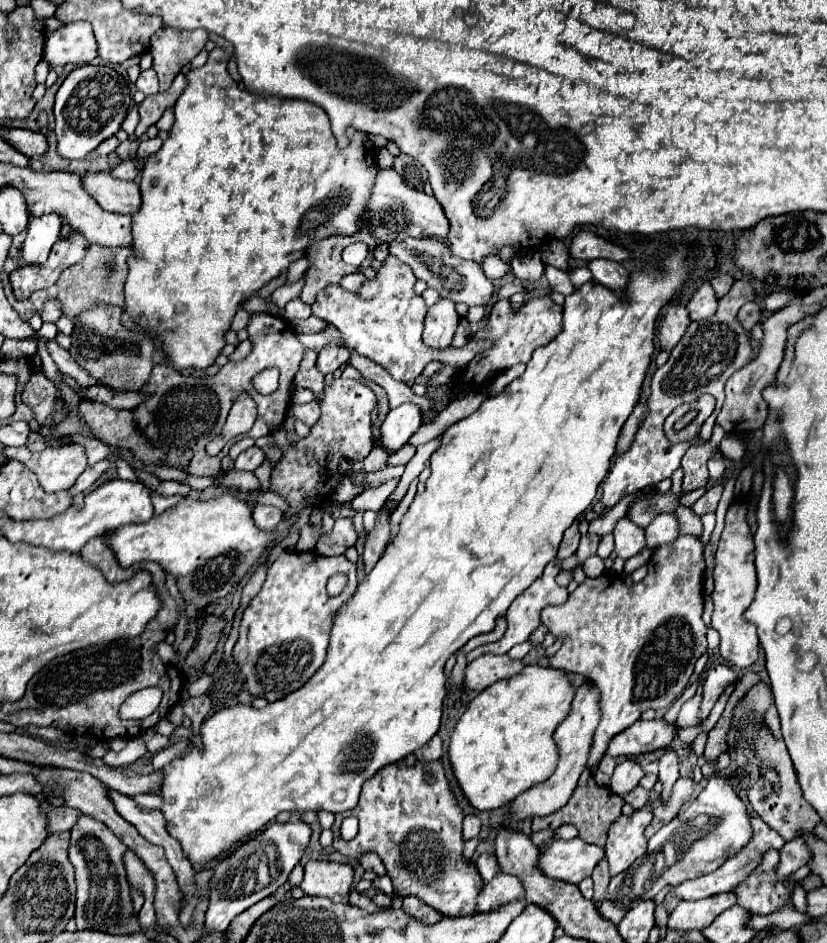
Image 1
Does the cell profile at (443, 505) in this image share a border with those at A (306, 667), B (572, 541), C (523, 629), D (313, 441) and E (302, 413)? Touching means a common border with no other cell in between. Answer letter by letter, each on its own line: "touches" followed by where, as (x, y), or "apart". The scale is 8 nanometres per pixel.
A: touches (326, 650)
B: touches (562, 538)
C: touches (529, 586)
D: apart
E: apart

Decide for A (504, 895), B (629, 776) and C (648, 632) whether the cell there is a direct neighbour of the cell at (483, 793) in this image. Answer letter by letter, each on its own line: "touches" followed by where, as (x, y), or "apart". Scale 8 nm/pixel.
A: apart
B: apart
C: touches (558, 668)

